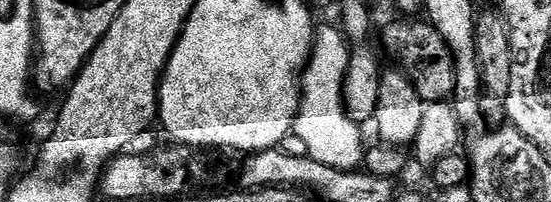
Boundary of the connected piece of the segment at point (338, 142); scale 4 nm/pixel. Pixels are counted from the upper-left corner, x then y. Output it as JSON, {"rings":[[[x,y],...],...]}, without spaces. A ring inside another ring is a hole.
{"rings":[[[319,25],[314,49],[310,51],[310,60],[306,63],[306,72],[302,76],[302,103],[293,129],[293,133],[304,140],[309,157],[337,170],[356,170],[364,162],[363,127],[349,118],[342,98],[349,60],[350,47],[343,31],[337,25]]]}

